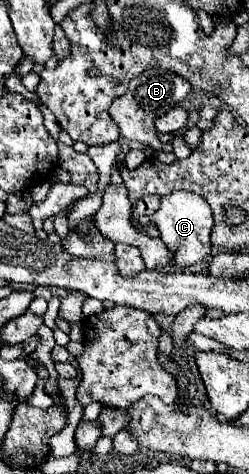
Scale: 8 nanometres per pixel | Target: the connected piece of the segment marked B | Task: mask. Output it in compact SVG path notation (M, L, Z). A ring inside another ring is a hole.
M148 68L142 76L134 78L130 82L126 94L116 98L110 106L110 116L112 116L112 120L116 120L120 138L140 142L152 150L164 150L166 144L162 144L158 140L154 122L156 122L156 118L160 118L160 114L166 114L168 110L178 106L186 98L188 92L190 92L190 84L182 76L162 70L162 68Z

